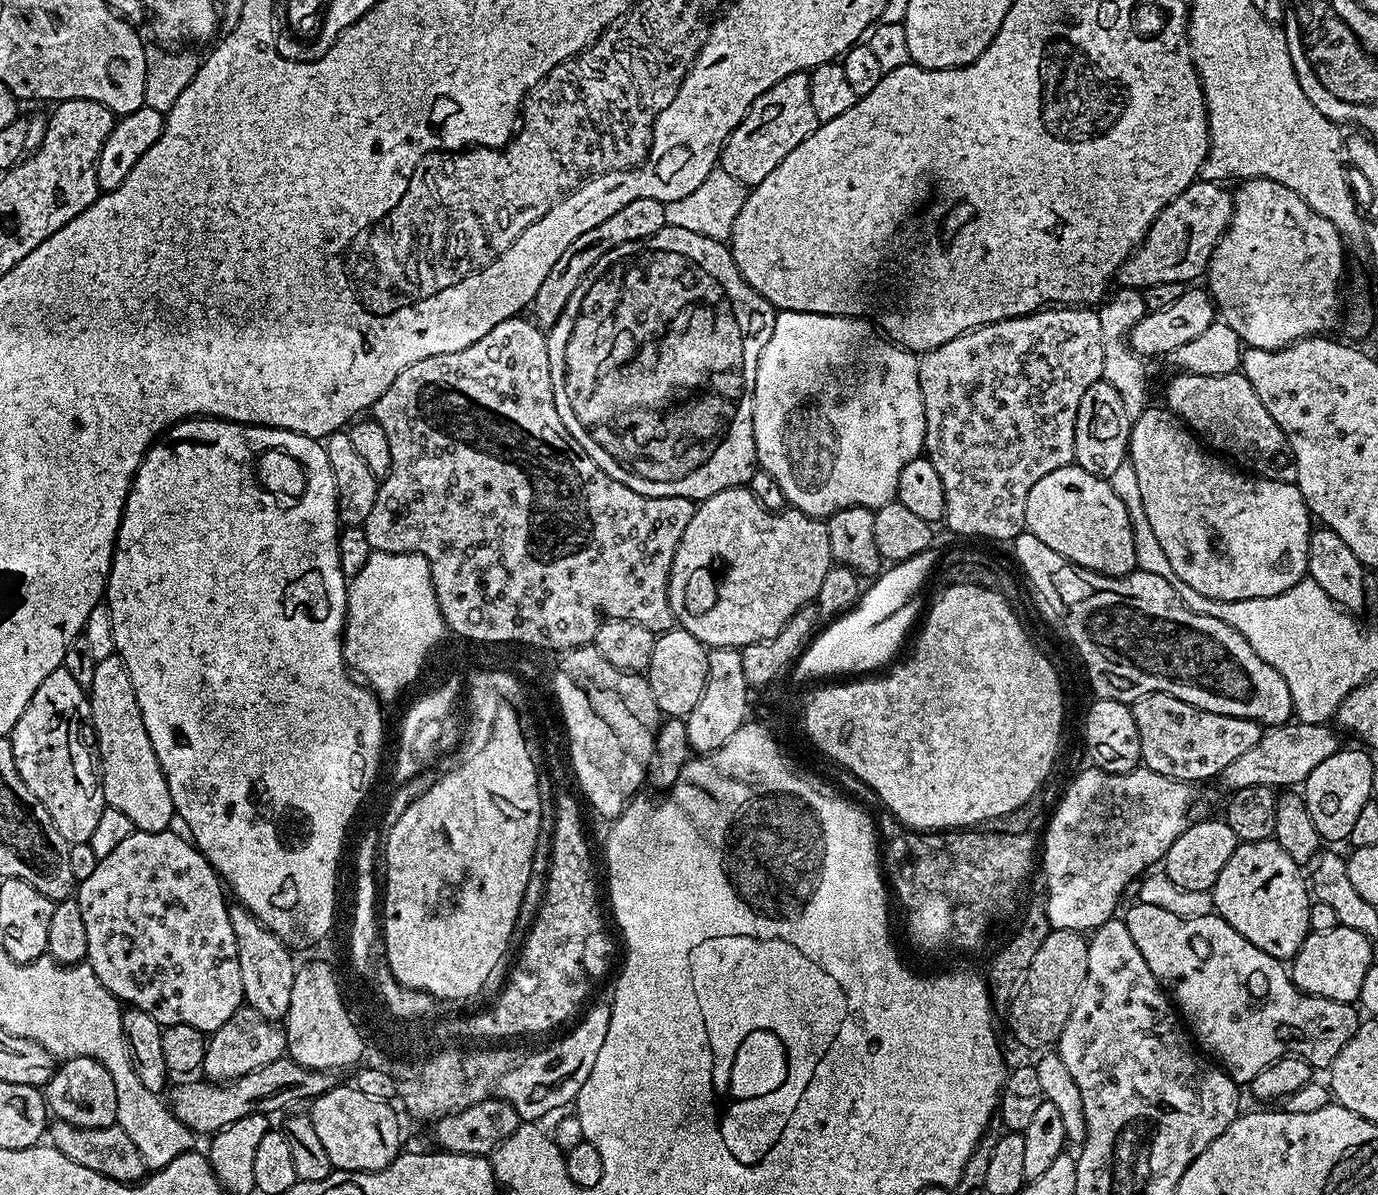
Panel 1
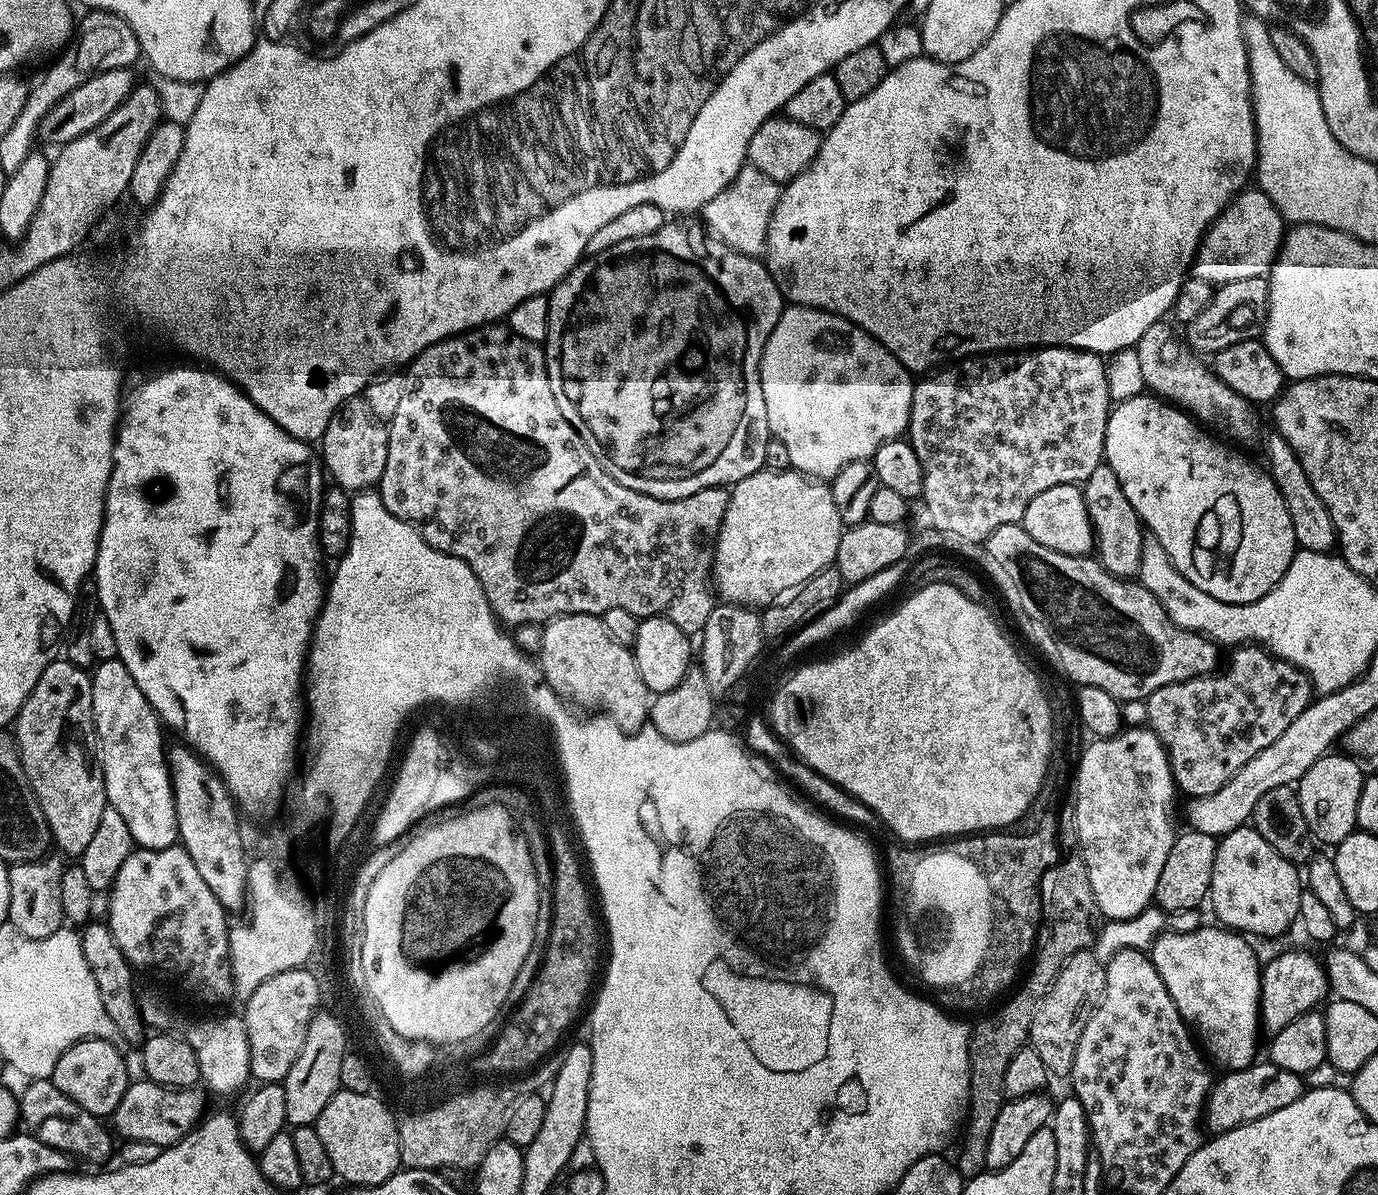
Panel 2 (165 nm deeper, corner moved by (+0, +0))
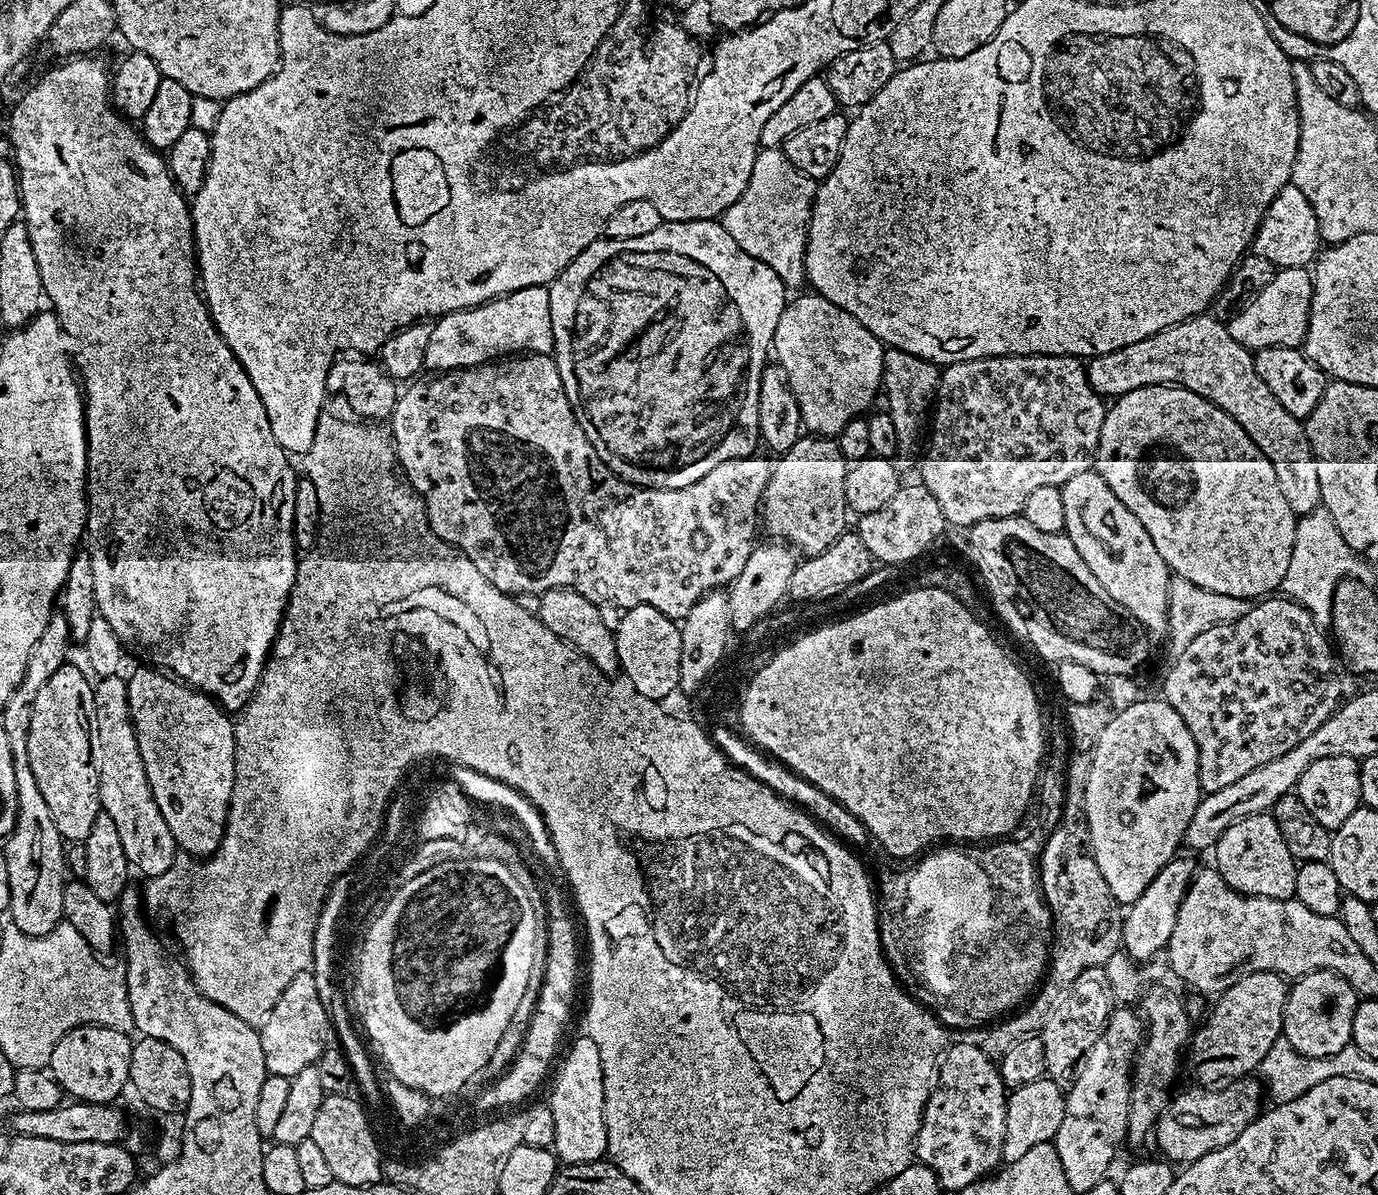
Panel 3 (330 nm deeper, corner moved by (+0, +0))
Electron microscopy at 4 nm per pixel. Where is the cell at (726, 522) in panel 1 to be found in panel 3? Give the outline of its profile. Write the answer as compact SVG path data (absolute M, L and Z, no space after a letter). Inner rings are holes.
M815 434L801 435L792 449L773 463L772 477L762 501L763 523L781 532L793 549L804 551L805 557L817 556L833 544L839 533L845 531L847 524L844 523L850 519L846 502L849 467L835 439Z

